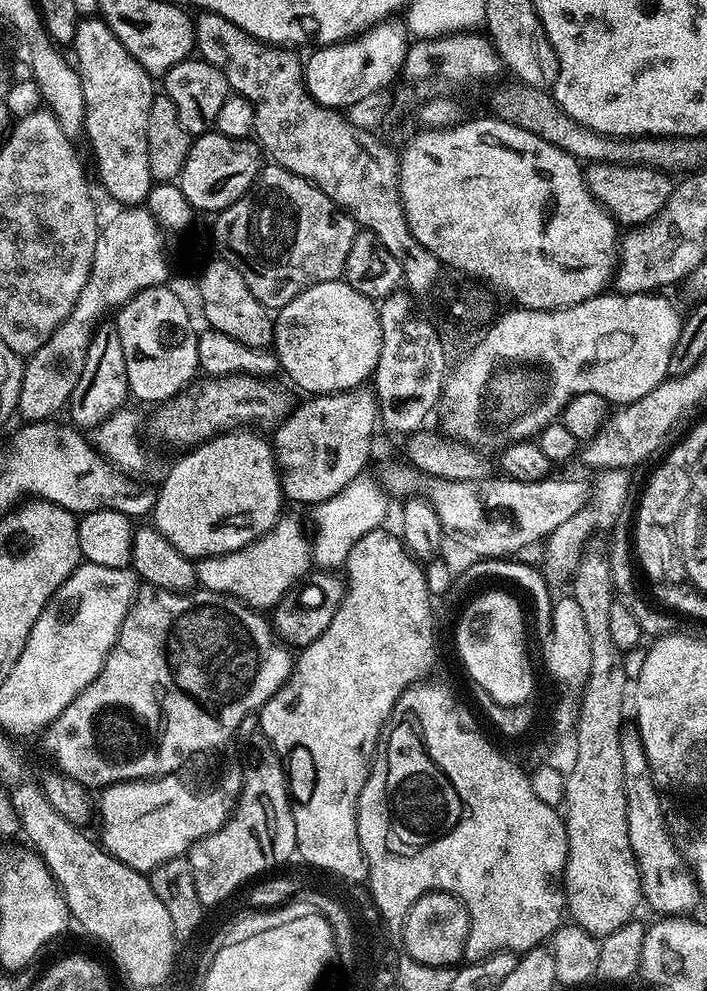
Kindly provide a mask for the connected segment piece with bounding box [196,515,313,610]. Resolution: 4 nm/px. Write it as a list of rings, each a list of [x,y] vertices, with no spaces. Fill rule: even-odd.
[[[285,515],[277,520],[266,535],[251,540],[245,548],[228,552],[225,556],[210,556],[201,559],[196,564],[196,578],[199,587],[210,592],[220,592],[223,596],[232,596],[234,599],[239,600],[241,604],[246,604],[250,608],[257,610],[274,609],[284,597],[287,597],[292,592],[292,587],[295,589],[305,579],[303,576],[307,574],[308,568],[313,567],[313,541],[308,536],[307,538],[304,537],[304,528],[294,517],[287,516]]]

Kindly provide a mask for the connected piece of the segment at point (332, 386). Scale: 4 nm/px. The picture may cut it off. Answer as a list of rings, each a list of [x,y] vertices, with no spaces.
[[[343,278],[339,280],[331,280],[330,282],[322,282],[310,286],[306,290],[302,290],[290,302],[286,302],[286,306],[278,309],[274,316],[272,325],[272,344],[274,345],[274,355],[278,361],[279,367],[284,368],[284,372],[301,388],[304,394],[321,394],[321,393],[342,393],[350,392],[361,387],[360,384],[364,379],[371,377],[376,371],[376,363],[380,357],[380,347],[382,346],[382,330],[380,329],[380,314],[377,305],[374,303],[373,297],[360,292],[354,286],[347,283]]]

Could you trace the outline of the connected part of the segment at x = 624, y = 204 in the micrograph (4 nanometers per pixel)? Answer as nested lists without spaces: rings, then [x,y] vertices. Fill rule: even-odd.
[[[588,164],[584,168],[584,181],[592,197],[612,215],[620,226],[635,226],[652,220],[668,204],[674,184],[665,173],[655,168],[631,164]]]

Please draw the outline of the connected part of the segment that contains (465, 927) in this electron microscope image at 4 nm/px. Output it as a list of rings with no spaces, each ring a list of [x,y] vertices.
[[[428,892],[423,900],[411,905],[410,911],[405,913],[403,924],[404,949],[411,959],[423,962],[425,967],[436,969],[438,967],[451,967],[457,965],[465,957],[469,939],[471,937],[471,915],[465,909],[463,902],[449,892]]]

